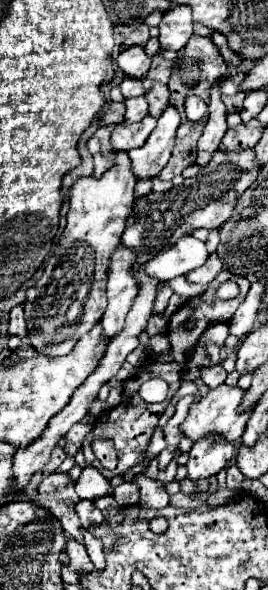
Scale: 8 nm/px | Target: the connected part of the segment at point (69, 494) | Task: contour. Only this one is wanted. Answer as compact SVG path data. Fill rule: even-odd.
M52 473L48 475L42 485L38 487L38 497L36 503L46 507L64 527L66 535L70 535L74 541L84 545L84 537L82 537L82 525L80 519L76 515L76 503L80 503L76 491L74 491L74 483L70 481L68 473Z

